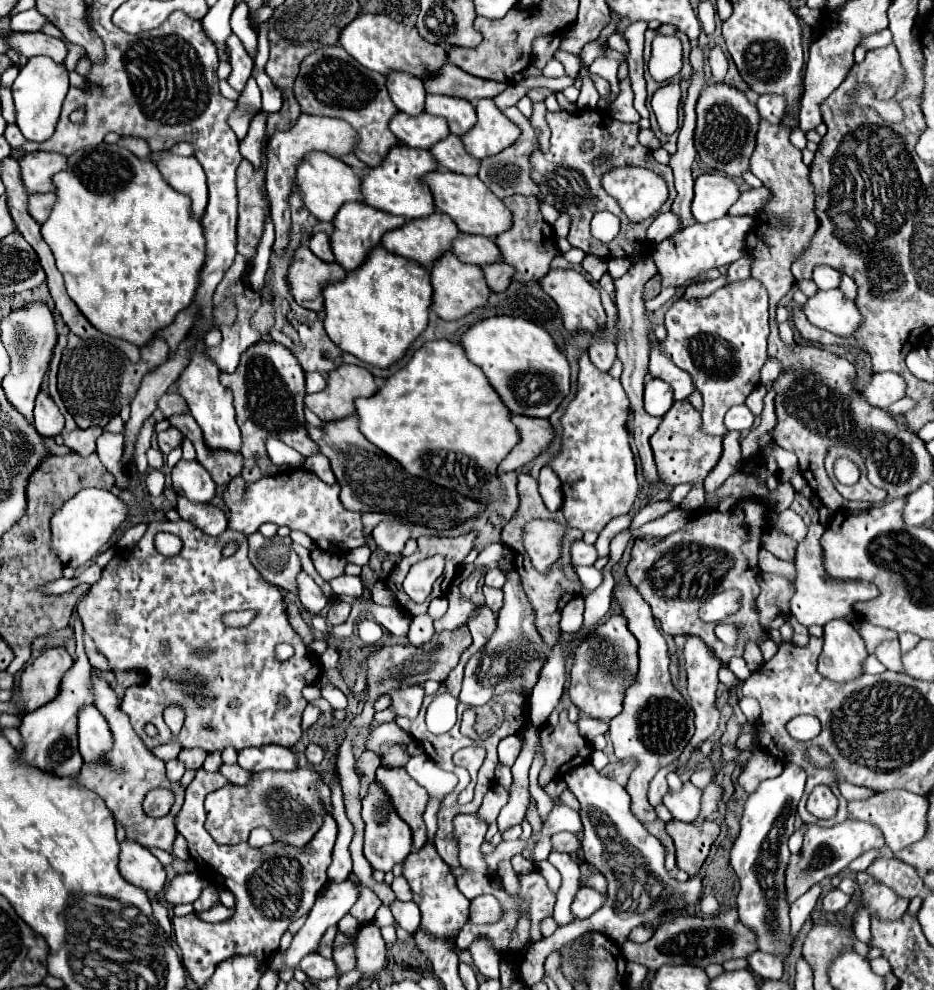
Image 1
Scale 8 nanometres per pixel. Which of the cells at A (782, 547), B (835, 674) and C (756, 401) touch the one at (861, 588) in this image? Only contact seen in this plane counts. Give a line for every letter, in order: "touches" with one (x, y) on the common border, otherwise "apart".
A: touches (795, 551)
B: touches (833, 620)
C: apart

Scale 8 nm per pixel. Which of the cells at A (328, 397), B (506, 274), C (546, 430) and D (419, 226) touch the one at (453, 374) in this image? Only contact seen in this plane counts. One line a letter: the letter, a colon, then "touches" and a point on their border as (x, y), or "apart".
A: touches (364, 397)
B: apart
C: touches (514, 445)
D: apart

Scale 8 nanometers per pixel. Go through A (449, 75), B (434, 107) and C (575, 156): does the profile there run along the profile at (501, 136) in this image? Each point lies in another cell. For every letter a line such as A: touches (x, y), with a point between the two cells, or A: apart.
A: touches (483, 98)
B: touches (476, 121)
C: apart

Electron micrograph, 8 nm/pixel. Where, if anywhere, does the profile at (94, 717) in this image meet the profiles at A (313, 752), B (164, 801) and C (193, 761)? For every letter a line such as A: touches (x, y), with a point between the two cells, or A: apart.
A: apart
B: apart
C: apart

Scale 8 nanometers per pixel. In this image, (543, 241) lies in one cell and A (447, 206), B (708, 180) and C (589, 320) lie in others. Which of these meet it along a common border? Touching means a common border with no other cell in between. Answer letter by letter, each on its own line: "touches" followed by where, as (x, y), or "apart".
A: touches (512, 218)
B: apart
C: touches (545, 274)

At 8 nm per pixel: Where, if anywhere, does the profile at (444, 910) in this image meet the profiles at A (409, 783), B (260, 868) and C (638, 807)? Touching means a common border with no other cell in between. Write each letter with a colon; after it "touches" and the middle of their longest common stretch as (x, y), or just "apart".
A: touches (420, 847)
B: apart
C: apart

